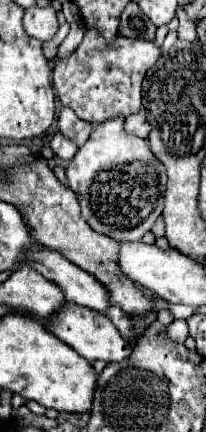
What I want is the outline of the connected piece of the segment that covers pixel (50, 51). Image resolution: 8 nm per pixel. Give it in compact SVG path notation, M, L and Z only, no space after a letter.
M64 23L64 25L60 25L60 29L58 29L58 33L50 39L50 41L46 41L46 43L42 43L42 49L44 49L44 55L48 57L48 59L54 59L56 57L56 49L60 47L60 43L66 39L66 35L68 35L68 31L70 31L70 25L68 23Z

